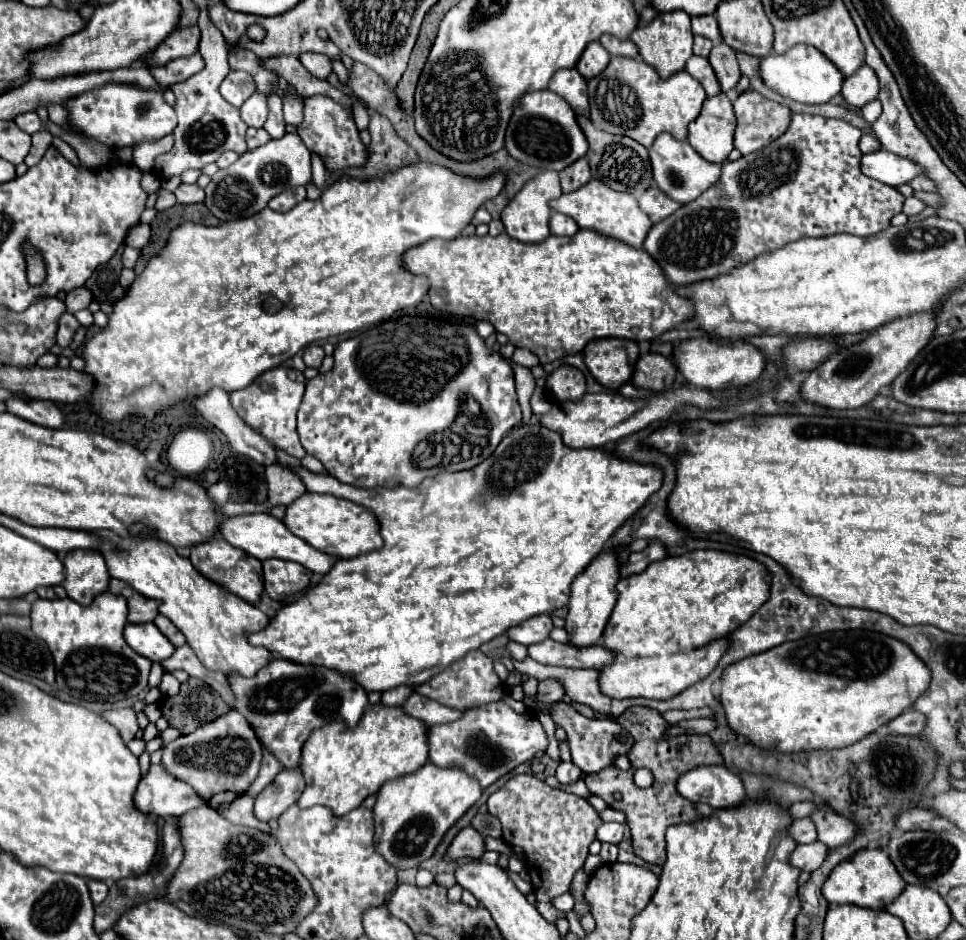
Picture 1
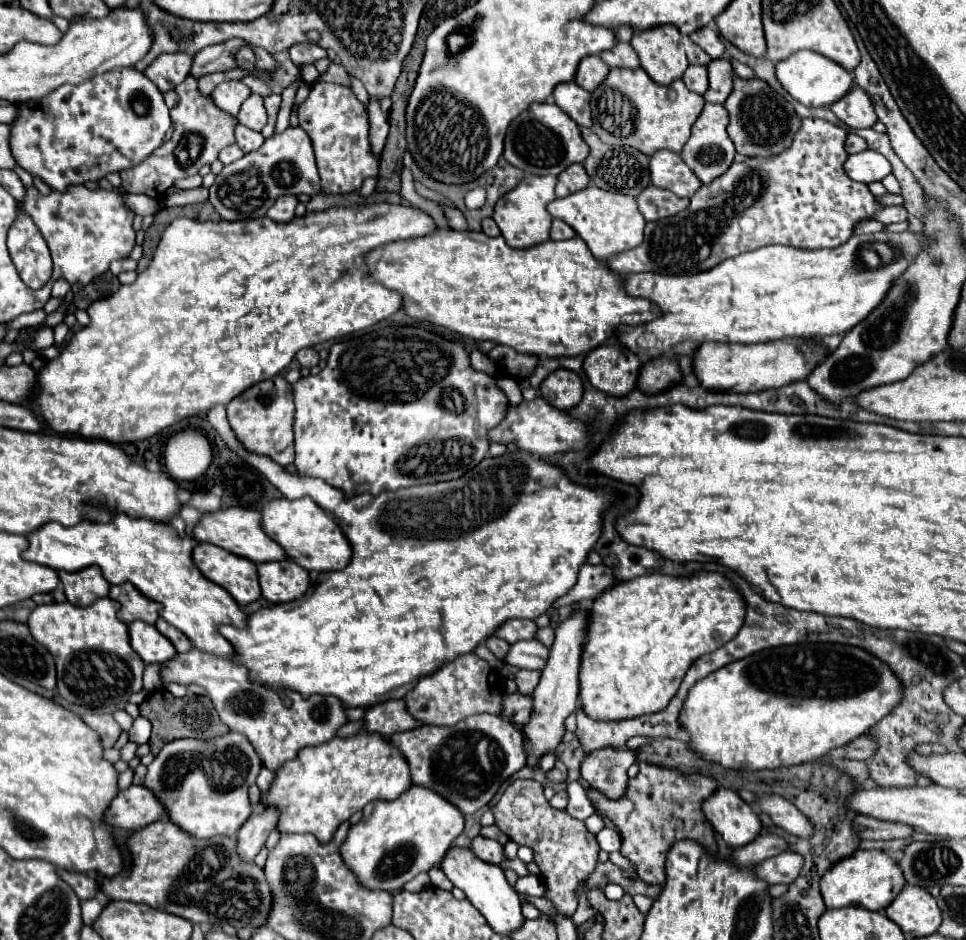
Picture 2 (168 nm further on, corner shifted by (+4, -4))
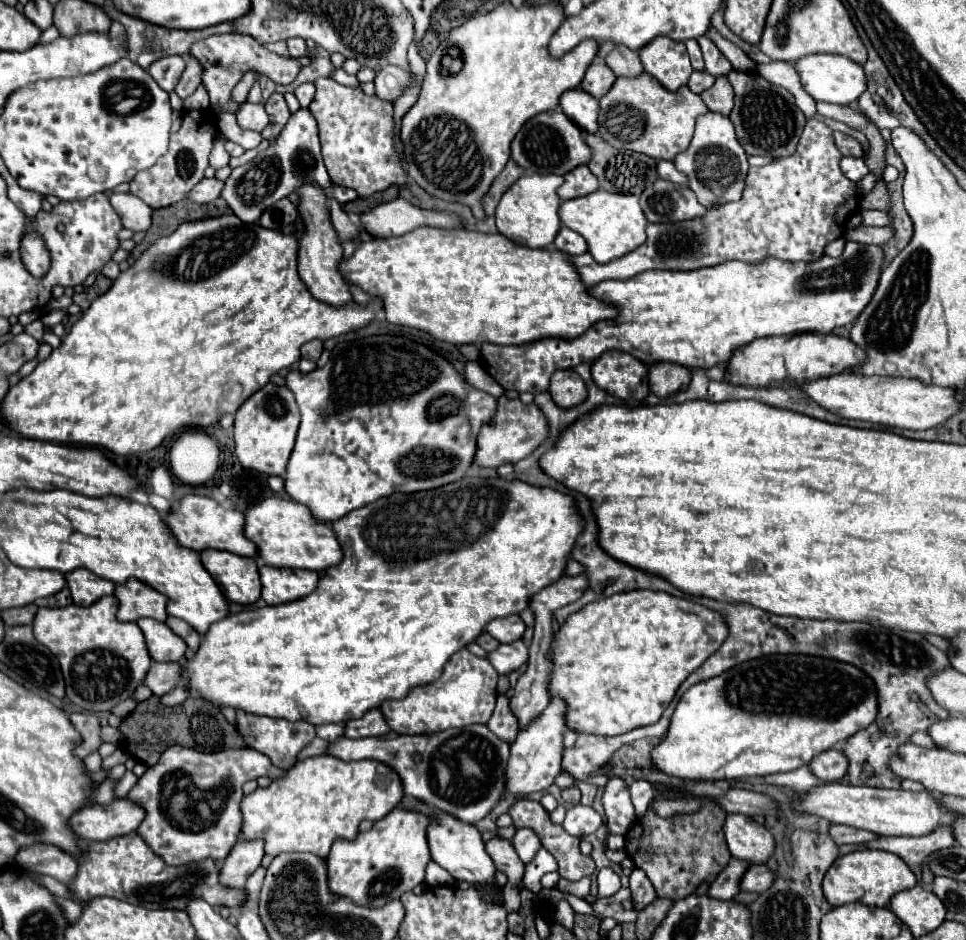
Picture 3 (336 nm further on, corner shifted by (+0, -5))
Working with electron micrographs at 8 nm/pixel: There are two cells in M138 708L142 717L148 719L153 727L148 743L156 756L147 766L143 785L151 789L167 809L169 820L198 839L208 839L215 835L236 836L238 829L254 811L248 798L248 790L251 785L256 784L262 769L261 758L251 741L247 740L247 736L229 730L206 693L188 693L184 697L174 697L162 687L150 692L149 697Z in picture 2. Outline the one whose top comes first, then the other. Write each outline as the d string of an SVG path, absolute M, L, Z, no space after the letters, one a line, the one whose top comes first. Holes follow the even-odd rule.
M164 687L150 692L138 707L142 717L151 722L151 738L148 743L152 753L157 756L165 744L180 738L194 738L208 740L227 734L229 727L221 721L219 714L210 697L204 693L201 695L188 693L184 697L174 697Z
M229 730L227 734L208 740L180 738L165 744L154 761L147 766L143 785L151 789L167 809L169 820L198 839L208 839L215 835L236 836L238 829L254 811L248 798L248 790L251 785L256 784L261 769L261 758L247 736Z

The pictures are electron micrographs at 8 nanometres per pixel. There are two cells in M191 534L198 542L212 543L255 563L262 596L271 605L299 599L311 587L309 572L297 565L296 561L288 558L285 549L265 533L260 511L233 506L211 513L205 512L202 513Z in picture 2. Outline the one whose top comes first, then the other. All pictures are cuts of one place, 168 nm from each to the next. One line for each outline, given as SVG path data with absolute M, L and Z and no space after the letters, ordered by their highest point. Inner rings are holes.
M233 506L211 513L202 513L202 517L195 524L191 534L198 542L212 543L238 557L245 557L256 565L288 559L285 549L280 547L277 542L272 541L271 537L265 533L261 512L253 509Z
M291 558L256 566L262 596L271 605L299 599L311 587L309 572Z

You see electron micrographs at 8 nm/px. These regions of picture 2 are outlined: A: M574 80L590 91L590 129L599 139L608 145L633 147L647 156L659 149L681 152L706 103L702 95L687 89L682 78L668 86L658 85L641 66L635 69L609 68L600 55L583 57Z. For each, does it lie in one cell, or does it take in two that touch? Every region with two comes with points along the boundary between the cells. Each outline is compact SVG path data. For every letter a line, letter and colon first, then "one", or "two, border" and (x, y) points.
A: two, border (610, 68), (606, 77), (590, 92)

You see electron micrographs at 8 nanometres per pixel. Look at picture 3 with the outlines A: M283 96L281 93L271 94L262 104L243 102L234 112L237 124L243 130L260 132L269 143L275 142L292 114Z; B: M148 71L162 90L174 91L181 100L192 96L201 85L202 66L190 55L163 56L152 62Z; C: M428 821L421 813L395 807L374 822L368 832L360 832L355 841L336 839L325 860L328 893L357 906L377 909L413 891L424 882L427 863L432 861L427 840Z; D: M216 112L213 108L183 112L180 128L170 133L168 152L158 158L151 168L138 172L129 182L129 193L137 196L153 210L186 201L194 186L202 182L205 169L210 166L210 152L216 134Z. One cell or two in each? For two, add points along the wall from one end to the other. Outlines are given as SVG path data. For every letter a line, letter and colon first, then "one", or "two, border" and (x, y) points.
A: two, border (264, 103), (264, 111), (268, 116), (268, 122), (260, 133)
B: two, border (184, 57), (184, 70), (174, 85), (174, 90)
C: one
D: one

